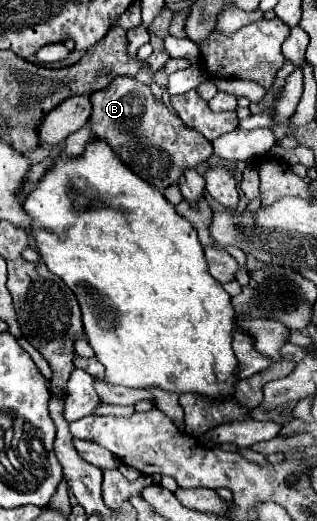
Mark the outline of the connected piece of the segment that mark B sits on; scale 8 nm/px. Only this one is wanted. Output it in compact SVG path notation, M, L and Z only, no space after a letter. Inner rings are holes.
M114 78L110 86L94 92L90 102L92 134L104 138L120 154L124 164L158 190L176 184L186 170L196 168L212 156L212 144L200 136L198 130L184 126L184 122L136 78Z

